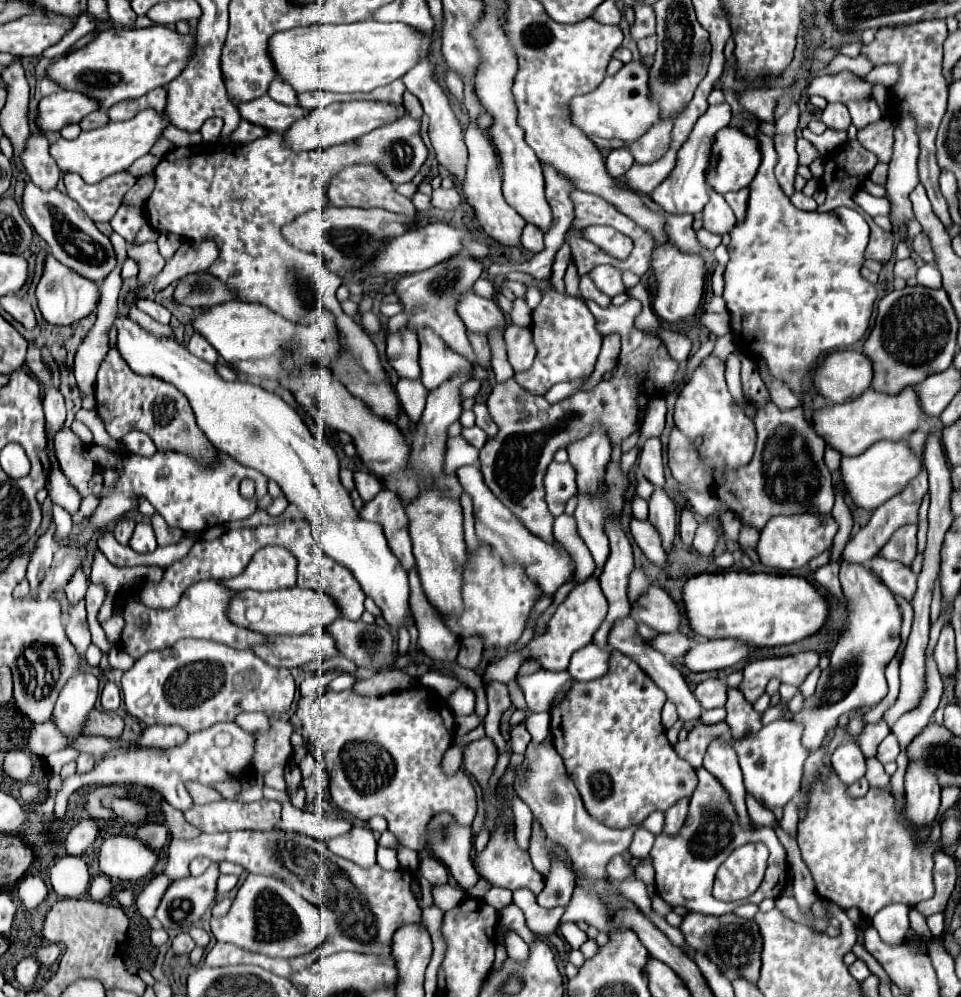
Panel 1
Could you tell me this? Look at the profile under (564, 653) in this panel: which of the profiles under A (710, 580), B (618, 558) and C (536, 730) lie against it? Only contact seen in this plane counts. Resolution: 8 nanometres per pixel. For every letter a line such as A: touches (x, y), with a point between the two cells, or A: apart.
A: apart
B: touches (607, 608)
C: apart

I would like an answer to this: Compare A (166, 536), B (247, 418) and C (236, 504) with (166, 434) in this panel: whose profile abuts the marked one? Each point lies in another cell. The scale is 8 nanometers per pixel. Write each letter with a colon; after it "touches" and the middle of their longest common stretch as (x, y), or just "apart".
A: apart
B: touches (176, 388)
C: touches (191, 457)

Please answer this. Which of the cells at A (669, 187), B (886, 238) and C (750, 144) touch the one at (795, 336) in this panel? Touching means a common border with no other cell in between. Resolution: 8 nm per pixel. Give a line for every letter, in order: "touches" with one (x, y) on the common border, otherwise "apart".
A: apart
B: touches (869, 235)
C: touches (760, 161)

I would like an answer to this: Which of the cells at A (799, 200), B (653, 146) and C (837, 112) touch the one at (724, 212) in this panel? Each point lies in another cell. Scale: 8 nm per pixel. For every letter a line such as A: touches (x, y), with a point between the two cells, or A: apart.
A: apart
B: apart
C: apart

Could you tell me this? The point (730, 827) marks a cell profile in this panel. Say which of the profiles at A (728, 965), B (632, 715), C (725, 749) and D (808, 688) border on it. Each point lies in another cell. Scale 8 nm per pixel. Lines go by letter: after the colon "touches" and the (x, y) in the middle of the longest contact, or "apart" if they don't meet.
A: touches (709, 914)
B: touches (696, 783)
C: touches (728, 794)
D: apart

